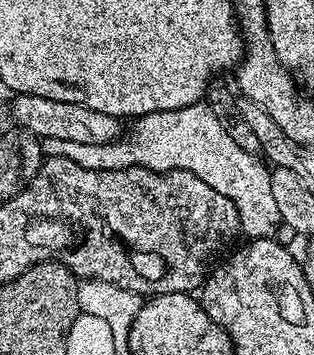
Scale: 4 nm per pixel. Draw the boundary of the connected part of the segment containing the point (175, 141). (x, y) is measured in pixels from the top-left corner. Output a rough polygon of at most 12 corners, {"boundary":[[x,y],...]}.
{"boundary":[[201,101],[78,143],[95,171],[189,171],[234,201],[249,240],[282,224],[271,170]]}

